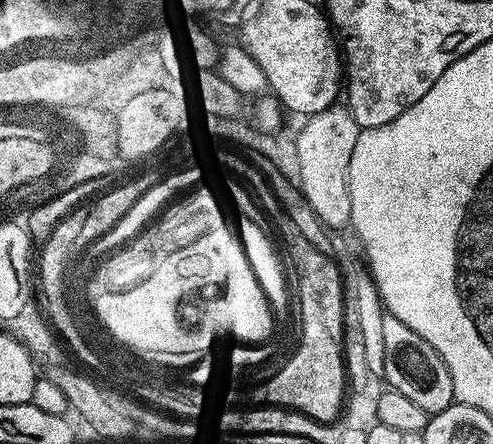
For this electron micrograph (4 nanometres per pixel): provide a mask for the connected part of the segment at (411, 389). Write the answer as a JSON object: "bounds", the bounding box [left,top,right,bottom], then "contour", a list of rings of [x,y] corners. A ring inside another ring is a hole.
{"bounds":[383,318,455,413],"contour":[[[385,318],[383,349],[385,350],[383,379],[392,390],[398,391],[428,413],[447,409],[455,402],[451,373],[443,357],[439,357],[439,353],[435,353],[435,349],[427,345],[427,341],[419,337],[419,333],[415,333],[415,329],[407,329],[407,325],[403,325],[403,321],[398,319]]]}

